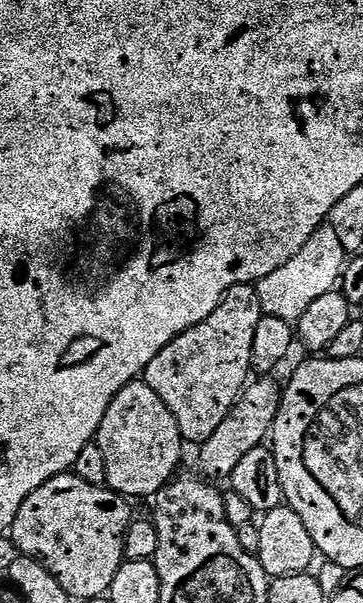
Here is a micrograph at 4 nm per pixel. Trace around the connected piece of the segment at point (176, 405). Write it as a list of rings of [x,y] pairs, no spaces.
[[[235,284],[229,292],[224,295],[224,301],[216,307],[214,314],[198,326],[187,328],[181,336],[174,338],[158,353],[150,362],[150,366],[142,373],[144,383],[166,402],[170,414],[178,422],[180,436],[189,445],[201,446],[214,434],[218,426],[225,422],[226,416],[230,414],[231,408],[244,391],[250,380],[252,372],[252,351],[254,350],[254,330],[258,330],[258,322],[262,313],[258,294],[251,284]]]

